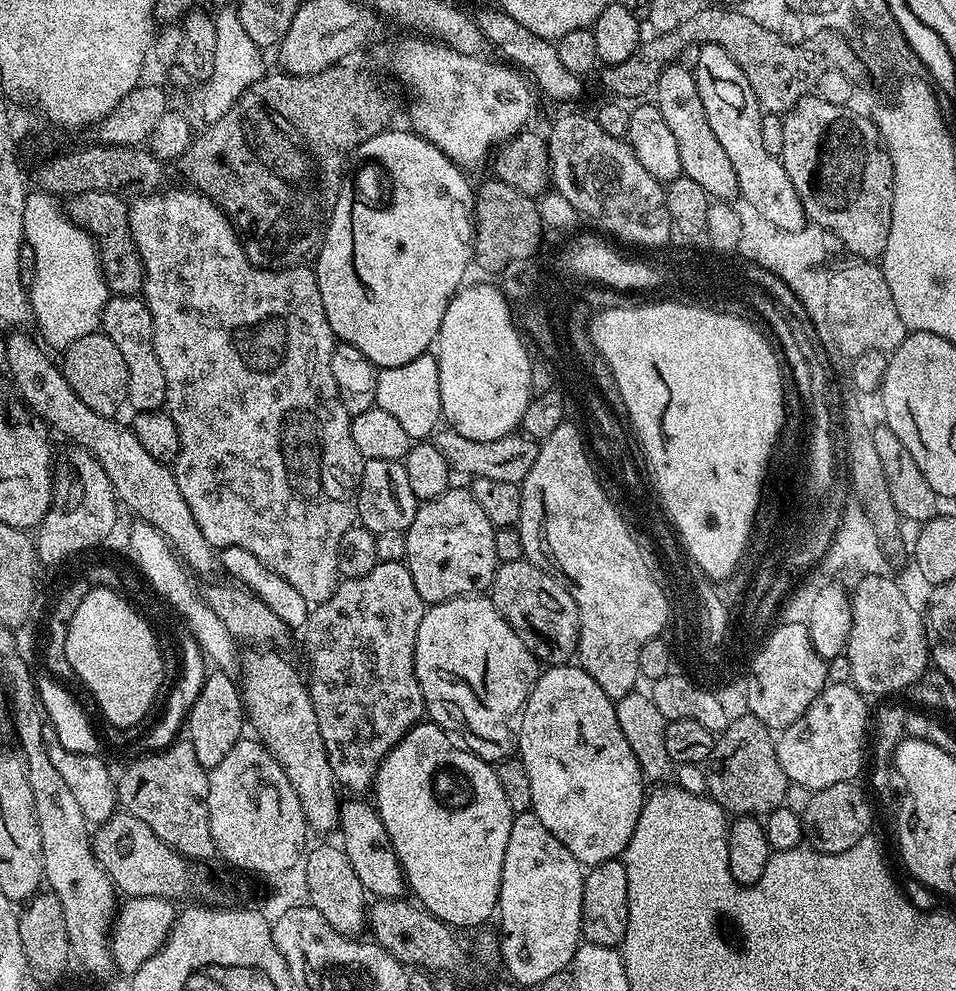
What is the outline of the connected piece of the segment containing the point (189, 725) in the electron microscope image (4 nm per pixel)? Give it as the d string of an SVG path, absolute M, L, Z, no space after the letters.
M209 671L204 677L204 685L194 702L194 706L188 711L186 721L186 739L194 746L194 755L198 758L200 765L206 769L218 766L218 762L222 762L222 758L226 758L230 746L237 744L245 735L244 728L246 732L246 713L242 692L237 681L224 672Z

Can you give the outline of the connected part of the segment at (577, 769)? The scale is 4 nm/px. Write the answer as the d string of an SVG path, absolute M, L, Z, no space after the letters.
M565 662L545 667L536 677L536 684L528 695L523 713L518 720L518 756L526 766L526 774L530 774L531 811L535 812L538 818L542 818L542 826L546 826L546 830L550 830L550 834L554 834L554 838L558 838L558 842L562 842L562 846L566 846L566 850L574 854L579 864L591 866L623 857L626 846L634 834L634 826L638 826L640 811L646 799L646 781L640 775L638 758L634 758L634 750L630 750L630 742L626 742L626 734L622 734L622 726L618 726L614 701L608 697L606 690L602 690L602 686L598 686L598 682L594 682L594 678L590 678L590 674L586 674L584 668L572 662Z

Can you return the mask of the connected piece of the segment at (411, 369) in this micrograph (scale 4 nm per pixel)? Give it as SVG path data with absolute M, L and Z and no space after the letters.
M425 354L402 366L379 369L376 373L376 407L392 415L413 442L427 441L442 424L442 390L435 355Z

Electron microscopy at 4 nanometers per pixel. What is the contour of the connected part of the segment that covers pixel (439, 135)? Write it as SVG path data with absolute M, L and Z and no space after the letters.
M400 40L388 52L389 70L412 91L416 99L416 104L408 108L408 116L412 119L411 131L438 146L446 158L465 170L476 168L487 160L489 163L497 146L529 127L528 119L536 106L536 100L532 97L533 85L507 63L495 64L492 58L467 57L445 44L426 40Z

